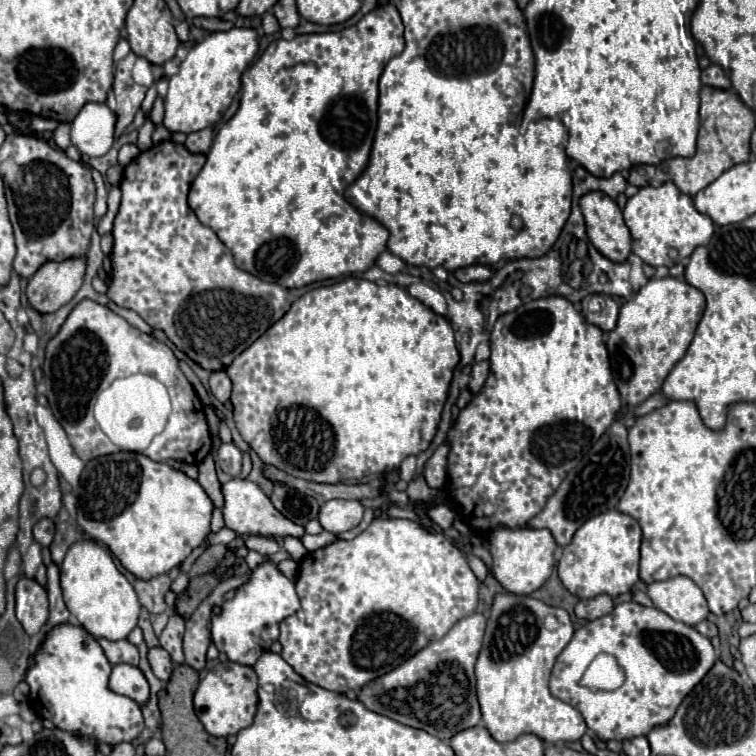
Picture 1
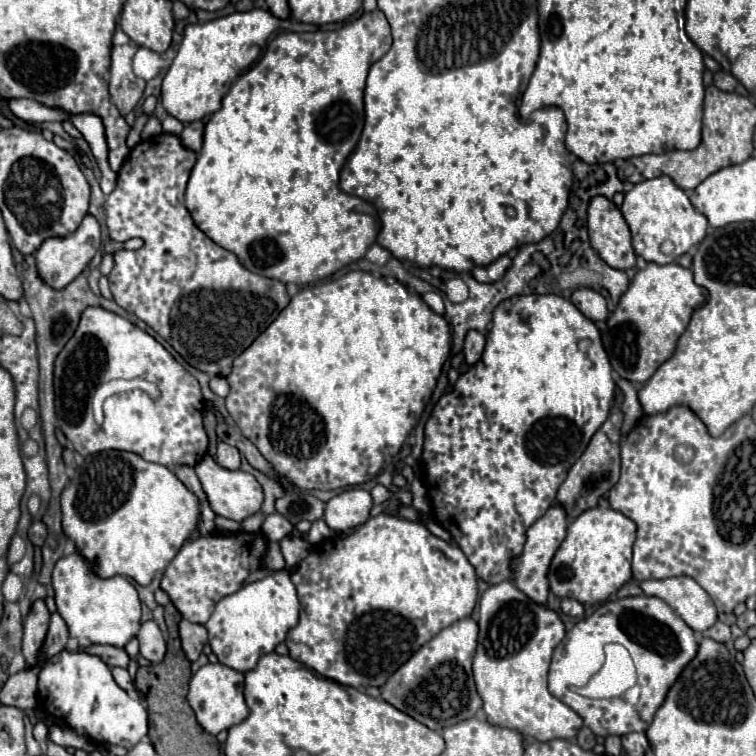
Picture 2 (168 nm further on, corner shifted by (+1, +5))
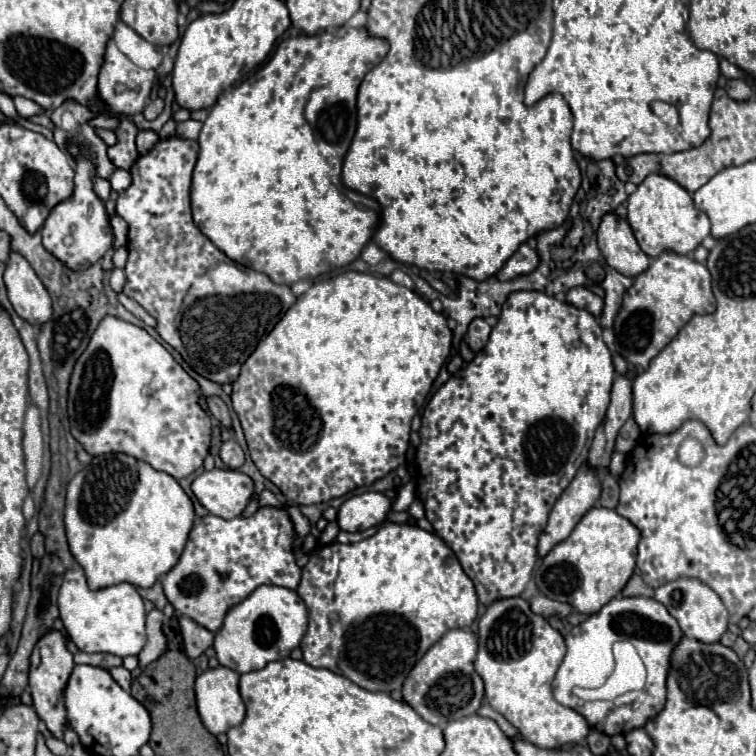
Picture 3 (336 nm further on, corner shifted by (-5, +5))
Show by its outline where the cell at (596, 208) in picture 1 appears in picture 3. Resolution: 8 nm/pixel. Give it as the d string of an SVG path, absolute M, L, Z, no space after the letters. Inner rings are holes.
M613 212L601 218L597 244L605 262L629 278L635 278L649 266L649 258L639 248L629 222Z

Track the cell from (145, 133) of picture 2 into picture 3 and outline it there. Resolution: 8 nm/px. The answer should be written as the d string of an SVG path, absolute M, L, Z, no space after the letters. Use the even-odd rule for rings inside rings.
M143 130L137 134L137 150L139 154L145 154L147 150L153 148L153 144L159 140L159 134L153 130Z

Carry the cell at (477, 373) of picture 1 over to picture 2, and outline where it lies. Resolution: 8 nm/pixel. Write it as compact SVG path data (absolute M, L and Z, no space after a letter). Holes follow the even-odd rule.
M469 330L465 336L465 348L463 348L463 354L465 354L465 360L469 366L473 366L473 362L477 362L477 358L481 358L483 348L485 348L485 336L477 330Z

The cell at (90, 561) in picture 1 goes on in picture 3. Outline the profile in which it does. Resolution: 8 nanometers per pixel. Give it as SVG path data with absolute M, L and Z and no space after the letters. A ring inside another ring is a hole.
M71 568L63 576L63 586L59 590L59 616L67 634L83 652L107 652L125 658L139 654L145 646L145 608L133 584L121 582L93 592L87 586L85 572L81 568Z

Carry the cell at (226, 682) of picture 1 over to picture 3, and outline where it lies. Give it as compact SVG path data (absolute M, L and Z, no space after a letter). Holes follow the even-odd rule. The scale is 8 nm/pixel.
M217 666L205 670L195 680L197 708L205 728L211 734L227 732L245 718L245 706L239 694L239 674L231 668Z

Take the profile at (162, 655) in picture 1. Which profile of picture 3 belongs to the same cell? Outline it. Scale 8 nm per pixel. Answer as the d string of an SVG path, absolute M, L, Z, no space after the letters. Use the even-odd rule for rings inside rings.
M151 610L147 614L147 644L139 652L139 666L147 666L167 650L167 638L163 634L163 612Z

